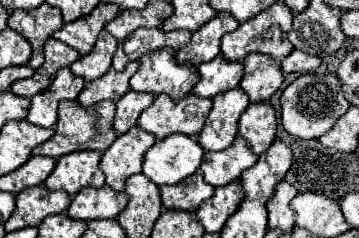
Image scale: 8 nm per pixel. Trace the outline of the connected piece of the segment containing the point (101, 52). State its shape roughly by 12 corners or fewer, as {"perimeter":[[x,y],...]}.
{"perimeter":[[101,30],[93,50],[75,60],[73,74],[91,82],[111,68],[117,40]]}

